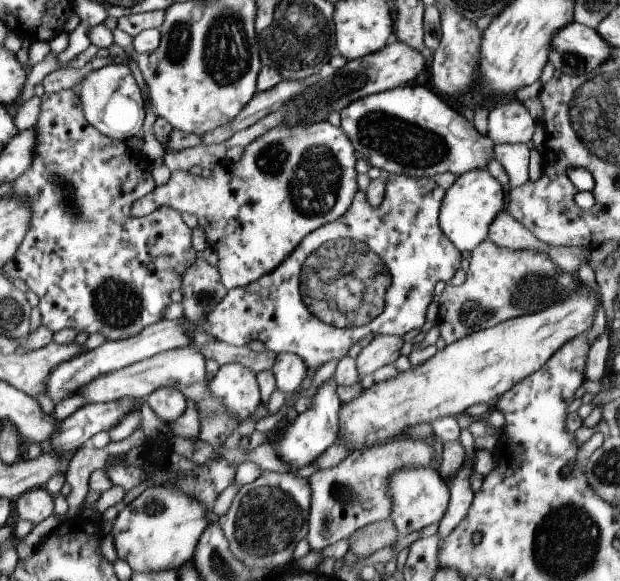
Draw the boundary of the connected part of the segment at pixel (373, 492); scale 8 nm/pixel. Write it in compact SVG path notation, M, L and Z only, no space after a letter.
M402 436L372 448L355 448L337 466L318 469L308 478L310 508L307 540L311 550L322 551L342 538L349 538L368 524L390 519L392 498L388 478L404 466L430 468L432 460L434 448L428 440Z

